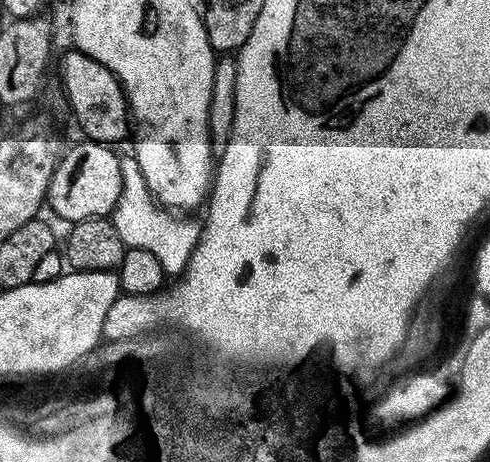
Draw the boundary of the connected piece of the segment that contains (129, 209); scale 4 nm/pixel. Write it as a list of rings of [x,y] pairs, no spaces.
[[[121,154],[120,168],[123,179],[122,195],[110,216],[118,237],[122,239],[125,248],[147,249],[153,253],[154,257],[162,262],[163,271],[167,276],[176,277],[183,274],[193,251],[200,243],[203,222],[199,218],[192,219],[193,216],[179,215],[169,208],[161,207],[146,185],[135,154]]]

